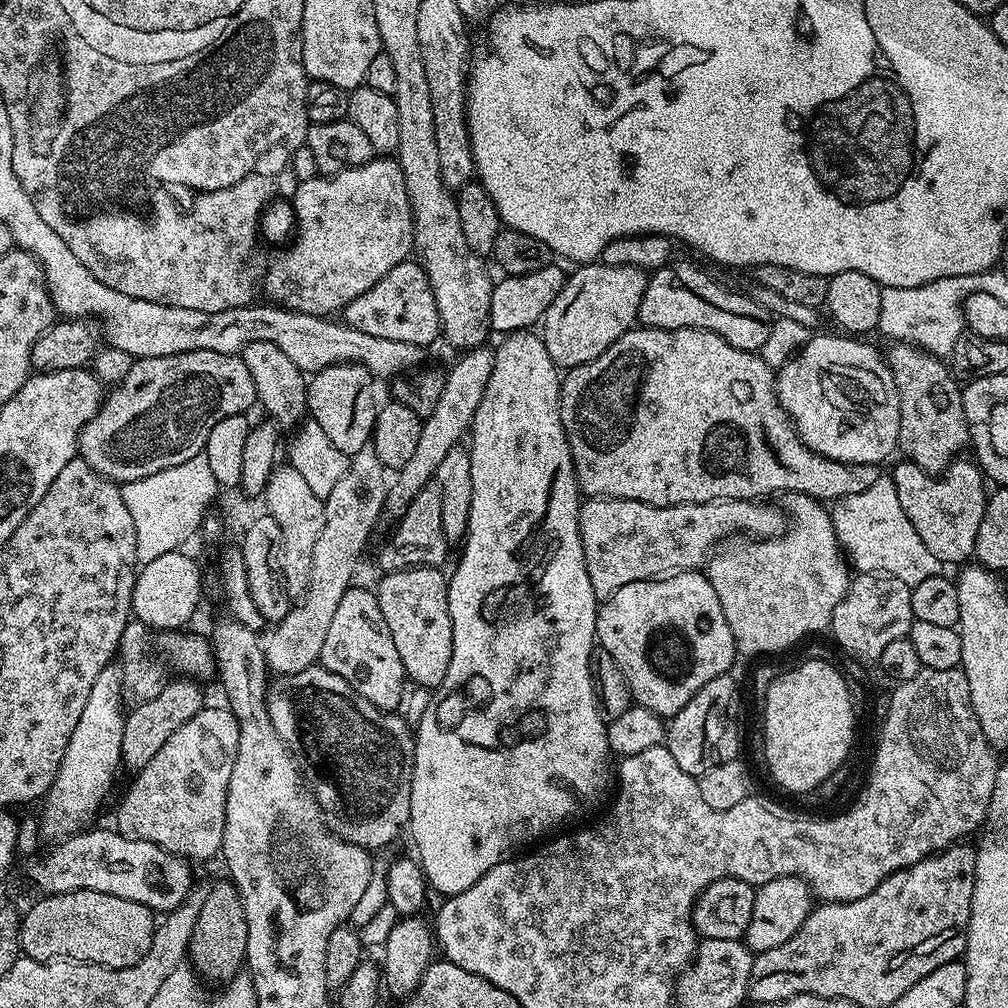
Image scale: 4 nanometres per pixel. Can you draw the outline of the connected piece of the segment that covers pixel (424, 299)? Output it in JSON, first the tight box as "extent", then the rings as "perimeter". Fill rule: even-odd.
{"extent":[342,259,441,346],"perimeter":[[[415,259],[403,260],[394,270],[390,270],[366,294],[358,294],[354,302],[342,310],[343,323],[374,334],[374,338],[394,338],[394,342],[410,342],[429,346],[441,335],[440,315],[434,302],[434,290],[428,281],[424,267]]]}

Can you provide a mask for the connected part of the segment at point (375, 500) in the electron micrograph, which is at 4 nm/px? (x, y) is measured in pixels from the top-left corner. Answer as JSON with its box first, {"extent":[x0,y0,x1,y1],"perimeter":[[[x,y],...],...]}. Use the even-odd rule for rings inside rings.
{"extent":[263,446,389,678],"perimeter":[[[371,446],[358,450],[348,462],[346,474],[334,485],[334,490],[323,497],[324,521],[322,531],[318,533],[318,542],[314,546],[314,562],[310,565],[310,586],[299,597],[297,606],[289,607],[286,618],[275,625],[276,628],[267,637],[263,637],[268,667],[273,673],[281,672],[284,678],[313,667],[322,654],[322,642],[326,642],[326,633],[330,630],[330,621],[342,594],[353,587],[352,575],[356,572],[356,563],[368,544],[368,538],[376,526],[376,519],[385,513],[388,502],[389,477],[383,462]]]}

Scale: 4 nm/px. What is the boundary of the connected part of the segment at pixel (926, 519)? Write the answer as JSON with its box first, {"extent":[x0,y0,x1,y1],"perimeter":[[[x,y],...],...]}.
{"extent":[890,459,989,566],"perimeter":[[[964,459],[953,460],[950,467],[939,474],[922,470],[911,462],[903,462],[890,472],[898,499],[911,525],[930,554],[944,566],[960,566],[973,559],[978,526],[982,526],[982,514],[989,497],[989,493],[984,492],[986,477],[980,465]]]}

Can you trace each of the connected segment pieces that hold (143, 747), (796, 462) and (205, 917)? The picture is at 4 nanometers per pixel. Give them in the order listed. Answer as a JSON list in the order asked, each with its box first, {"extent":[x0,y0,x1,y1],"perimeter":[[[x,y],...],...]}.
[{"extent":[120,678,206,769],"perimeter":[[[191,678],[169,679],[164,685],[162,694],[158,694],[158,698],[150,698],[150,702],[142,702],[142,706],[131,709],[125,715],[122,726],[122,754],[120,755],[125,769],[144,768],[146,762],[150,762],[150,758],[154,758],[154,754],[158,754],[158,750],[166,746],[166,738],[170,738],[170,734],[174,734],[178,726],[190,722],[194,714],[198,714],[206,707],[204,692],[200,688],[203,687]]]},{"extent":[560,326,882,508],"perimeter":[[[643,326],[629,328],[596,360],[580,364],[577,368],[567,369],[560,381],[560,417],[568,435],[568,445],[572,447],[576,462],[576,481],[581,493],[588,498],[598,496],[622,498],[665,508],[675,504],[701,504],[715,500],[759,501],[761,498],[772,498],[768,496],[774,495],[775,492],[780,492],[779,494],[801,492],[821,502],[833,502],[842,499],[843,496],[869,490],[882,475],[881,469],[875,464],[843,464],[820,456],[806,447],[796,432],[796,425],[785,414],[784,407],[777,400],[775,386],[774,370],[766,366],[761,356],[755,352],[738,350],[713,332],[697,328],[683,328],[673,332]]]},{"extent":[187,878,247,982],"perimeter":[[[224,878],[212,889],[209,887],[204,895],[204,902],[198,910],[198,922],[194,922],[194,934],[188,943],[187,959],[205,981],[227,982],[245,967],[246,954],[247,922],[243,898],[232,880]]]}]

